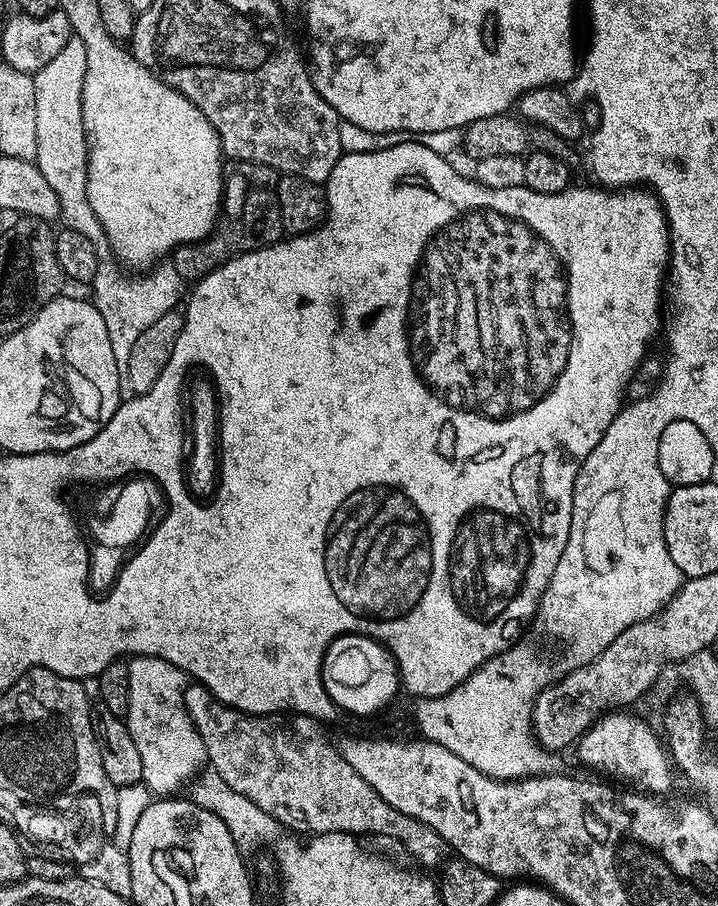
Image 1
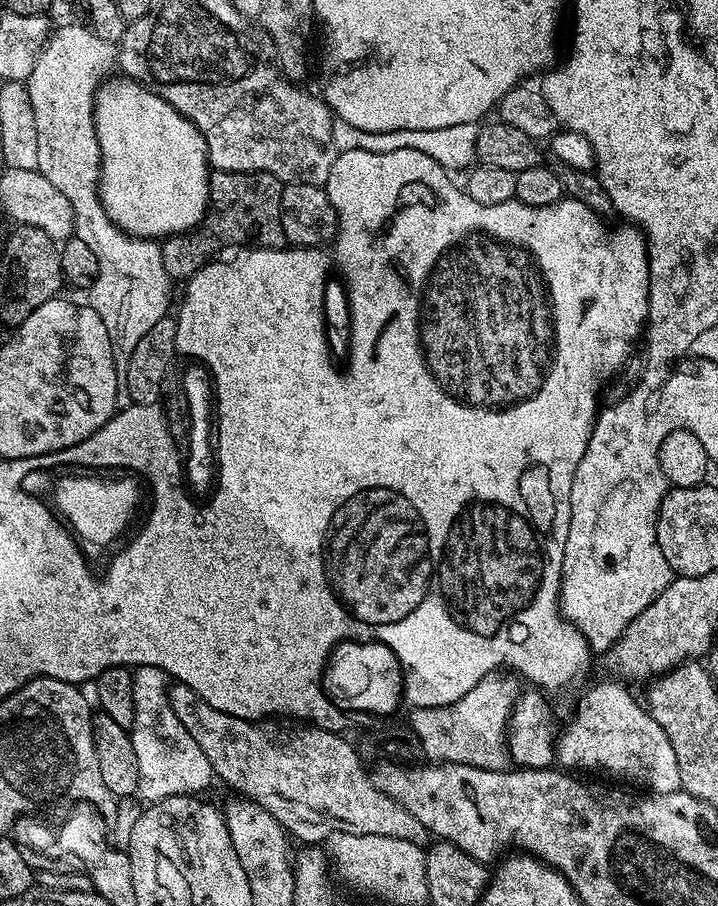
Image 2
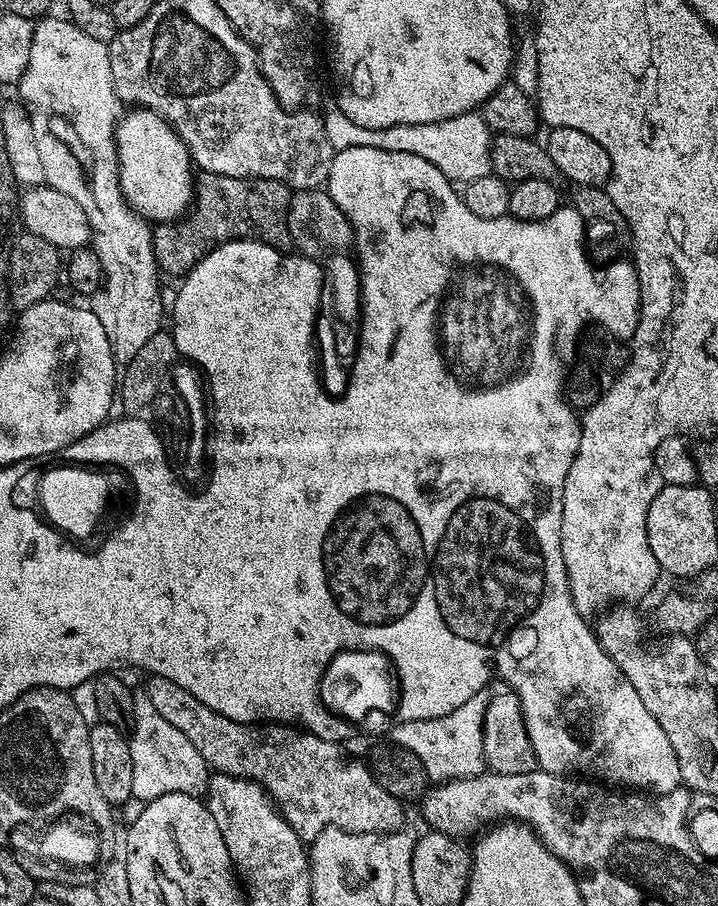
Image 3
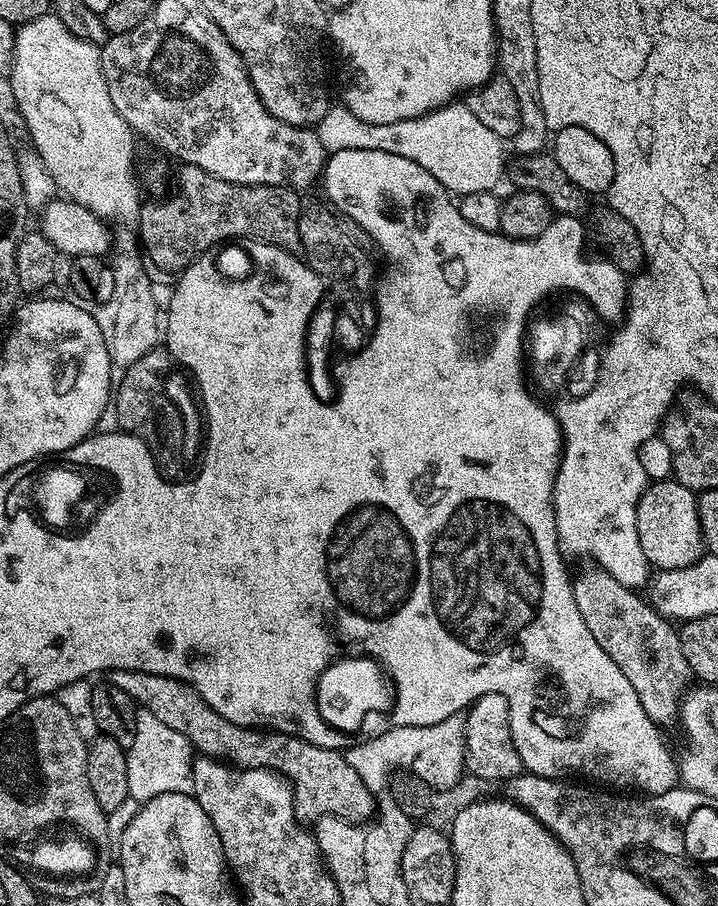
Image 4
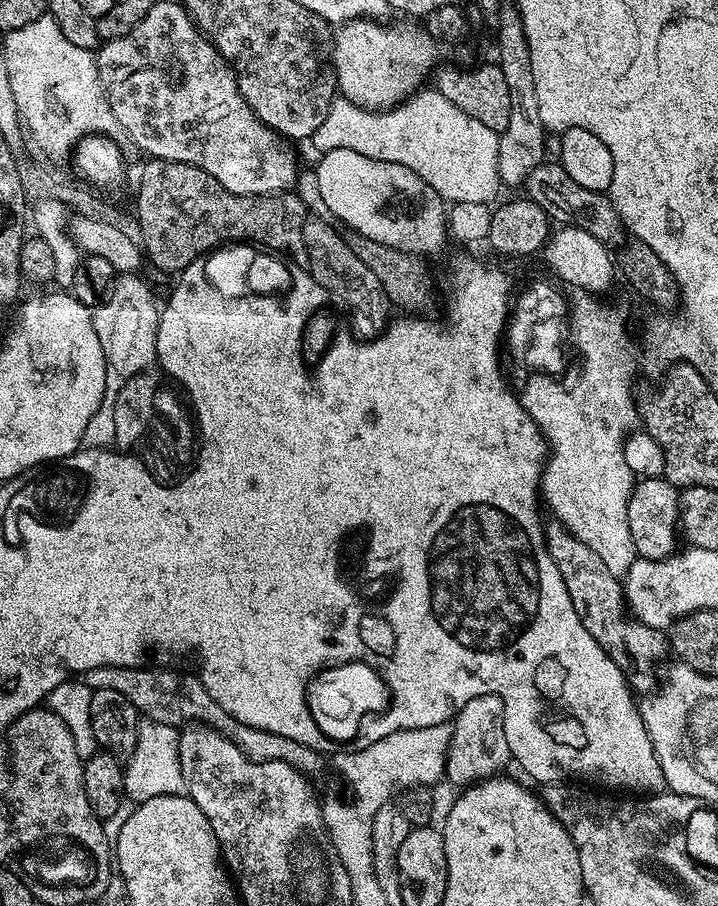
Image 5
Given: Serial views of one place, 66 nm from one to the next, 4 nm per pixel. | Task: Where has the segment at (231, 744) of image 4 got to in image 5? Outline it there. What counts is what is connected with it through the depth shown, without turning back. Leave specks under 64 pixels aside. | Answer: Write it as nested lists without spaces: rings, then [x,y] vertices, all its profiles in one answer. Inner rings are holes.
[[[153,666],[151,668],[95,668],[83,673],[84,683],[89,684],[92,690],[118,690],[125,698],[130,698],[130,702],[136,707],[141,717],[162,722],[173,726],[183,725],[185,722],[195,722],[205,724],[208,728],[213,728],[216,732],[226,737],[246,758],[257,760],[258,762],[272,762],[278,760],[294,766],[300,772],[313,774],[320,768],[320,752],[310,750],[294,738],[282,738],[282,734],[270,734],[266,730],[258,730],[254,726],[246,726],[238,722],[214,698],[210,698],[210,690],[202,686],[202,682],[184,670],[173,670],[172,668],[161,668]]]

